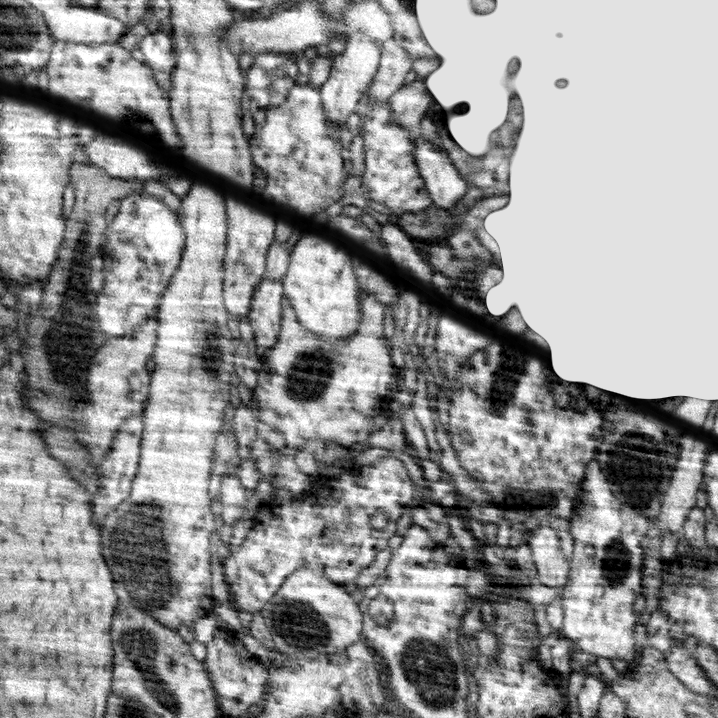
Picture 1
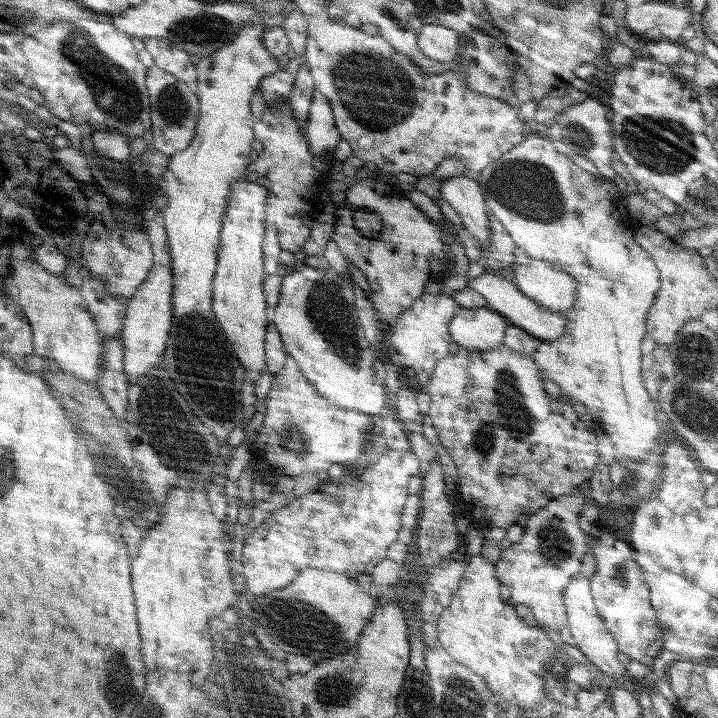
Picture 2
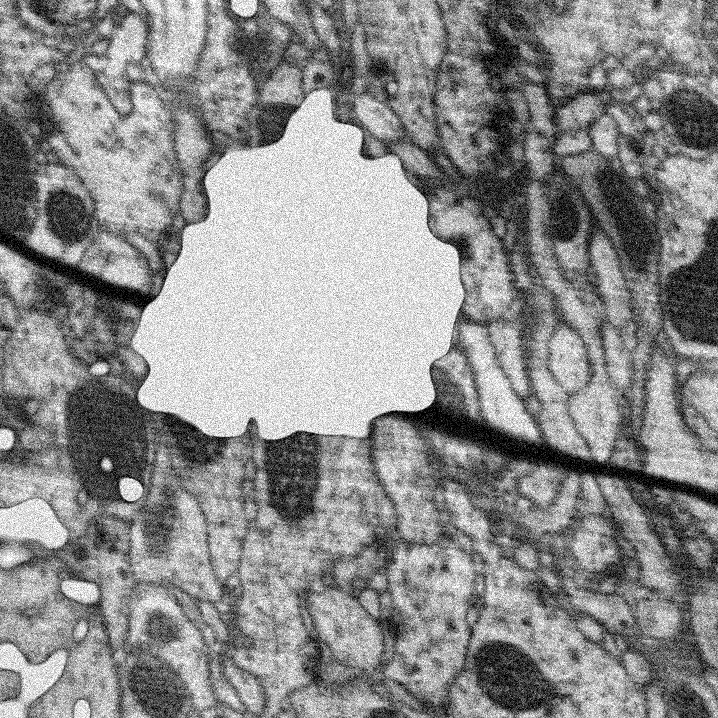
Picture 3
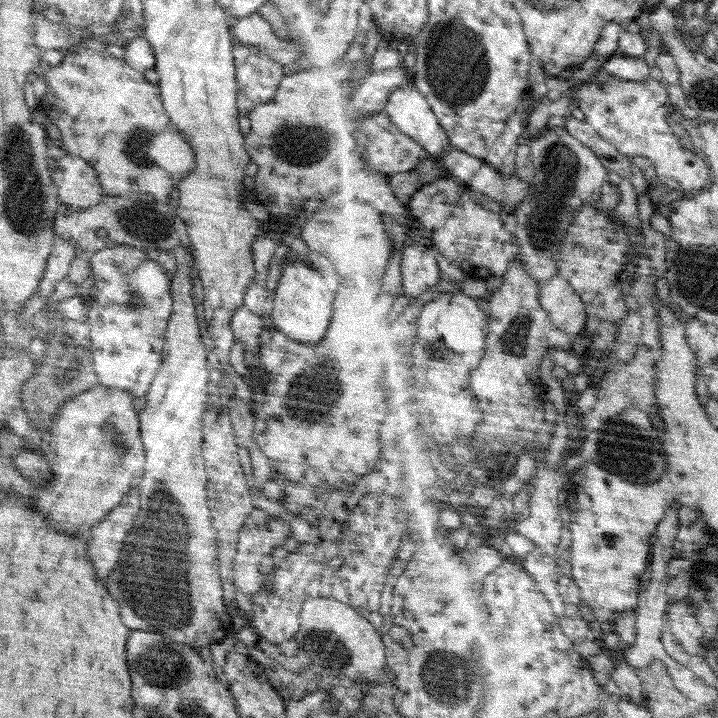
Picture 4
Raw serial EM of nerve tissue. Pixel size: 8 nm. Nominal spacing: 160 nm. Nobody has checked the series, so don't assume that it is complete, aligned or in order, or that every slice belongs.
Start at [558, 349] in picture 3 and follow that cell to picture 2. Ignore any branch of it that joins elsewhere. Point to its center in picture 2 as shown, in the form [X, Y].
[556, 291]

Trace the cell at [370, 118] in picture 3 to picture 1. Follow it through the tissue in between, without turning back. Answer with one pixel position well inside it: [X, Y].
[442, 179]

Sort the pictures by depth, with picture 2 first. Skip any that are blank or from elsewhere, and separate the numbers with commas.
2, 1, 4, 3

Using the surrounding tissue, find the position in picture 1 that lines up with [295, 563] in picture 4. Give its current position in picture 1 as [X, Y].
[282, 539]

